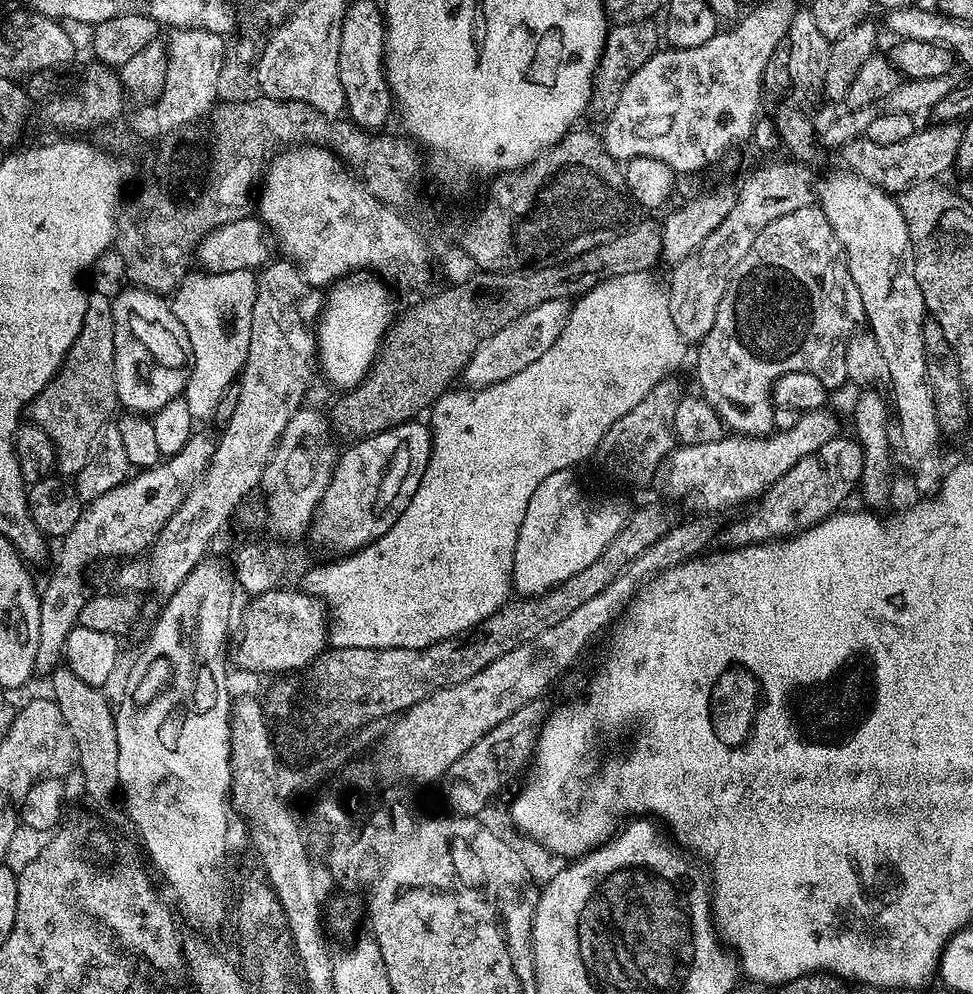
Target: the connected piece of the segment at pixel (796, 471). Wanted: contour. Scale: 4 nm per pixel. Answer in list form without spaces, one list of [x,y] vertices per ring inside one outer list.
[[[851,435],[835,436],[822,450],[802,458],[778,482],[774,482],[759,501],[756,516],[760,524],[732,524],[721,531],[718,540],[728,548],[741,548],[745,544],[767,541],[769,538],[787,538],[805,532],[826,517],[841,511],[844,499],[857,491],[863,474],[863,450]]]

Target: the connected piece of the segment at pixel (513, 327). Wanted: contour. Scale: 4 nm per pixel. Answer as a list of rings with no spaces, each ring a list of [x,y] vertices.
[[[563,300],[542,302],[534,306],[534,310],[522,314],[522,318],[510,322],[510,326],[502,326],[498,334],[483,340],[478,350],[474,350],[462,373],[462,380],[468,383],[465,385],[476,390],[488,388],[492,384],[510,379],[518,374],[518,370],[526,370],[530,362],[538,362],[538,358],[542,358],[542,354],[546,354],[546,350],[554,346],[558,334],[562,334],[562,326],[566,326],[569,311],[569,305]]]

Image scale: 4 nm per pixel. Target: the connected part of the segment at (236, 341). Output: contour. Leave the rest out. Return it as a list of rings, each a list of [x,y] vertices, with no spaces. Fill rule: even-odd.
[[[246,269],[229,273],[196,270],[186,275],[171,293],[172,312],[178,322],[182,322],[182,330],[186,330],[192,347],[192,369],[182,399],[190,406],[193,421],[211,421],[218,410],[218,402],[222,402],[222,394],[226,394],[231,384],[237,383],[244,371],[246,354],[250,350],[250,322],[254,318],[257,279],[255,271]]]

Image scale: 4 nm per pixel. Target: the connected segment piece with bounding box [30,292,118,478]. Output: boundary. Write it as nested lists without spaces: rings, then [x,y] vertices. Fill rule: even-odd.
[[[92,292],[82,330],[78,330],[78,338],[74,338],[74,346],[70,346],[52,381],[33,398],[30,405],[31,423],[46,430],[54,442],[57,473],[72,478],[82,470],[82,466],[86,466],[86,462],[90,462],[90,446],[94,446],[94,438],[98,438],[98,434],[117,415],[116,408],[112,300]]]

